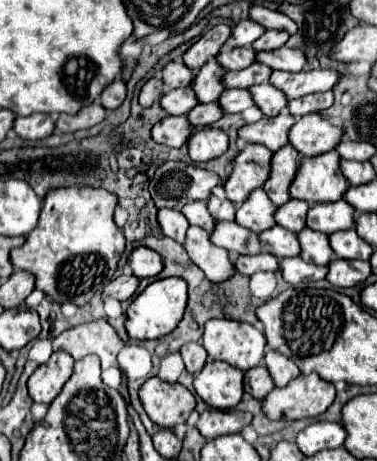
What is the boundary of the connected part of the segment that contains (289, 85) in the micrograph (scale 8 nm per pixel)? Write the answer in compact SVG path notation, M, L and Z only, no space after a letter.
M303 69L299 73L289 73L289 71L273 71L269 77L269 83L279 87L287 99L297 99L309 93L319 93L319 91L331 91L341 79L341 73L335 69Z

